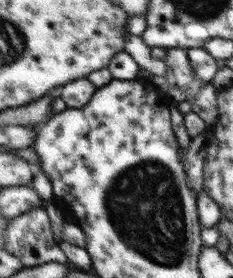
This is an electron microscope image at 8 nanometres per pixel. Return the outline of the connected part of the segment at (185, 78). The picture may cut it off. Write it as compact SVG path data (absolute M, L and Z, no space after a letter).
M166 48L166 66L172 70L176 78L176 86L186 91L188 101L192 102L200 88L210 84L200 80L192 72L192 65L188 60L186 50L180 48Z

